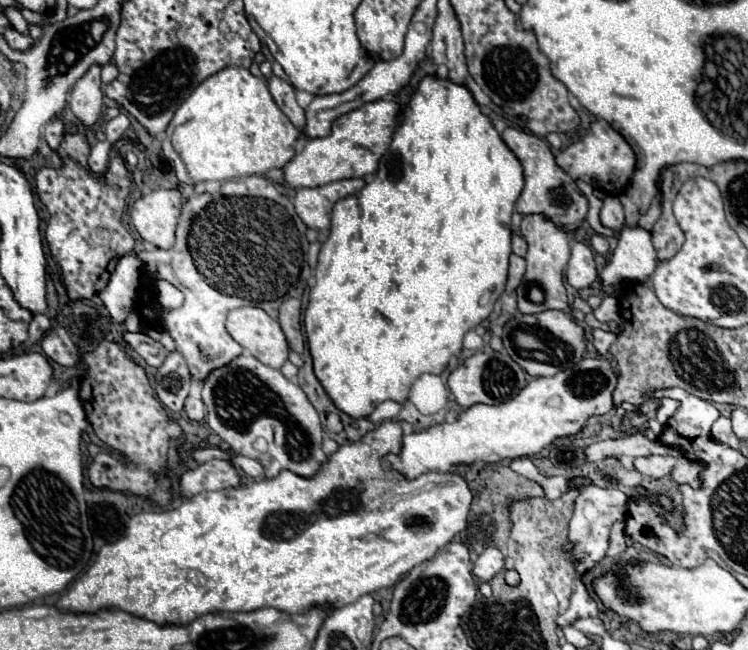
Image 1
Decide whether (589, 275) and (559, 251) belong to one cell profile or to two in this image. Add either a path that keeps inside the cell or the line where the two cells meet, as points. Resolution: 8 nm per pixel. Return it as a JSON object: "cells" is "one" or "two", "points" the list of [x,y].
{"cells":"two","points":[[568,287],[565,283],[564,272],[566,271],[566,266],[570,259],[572,243]]}

